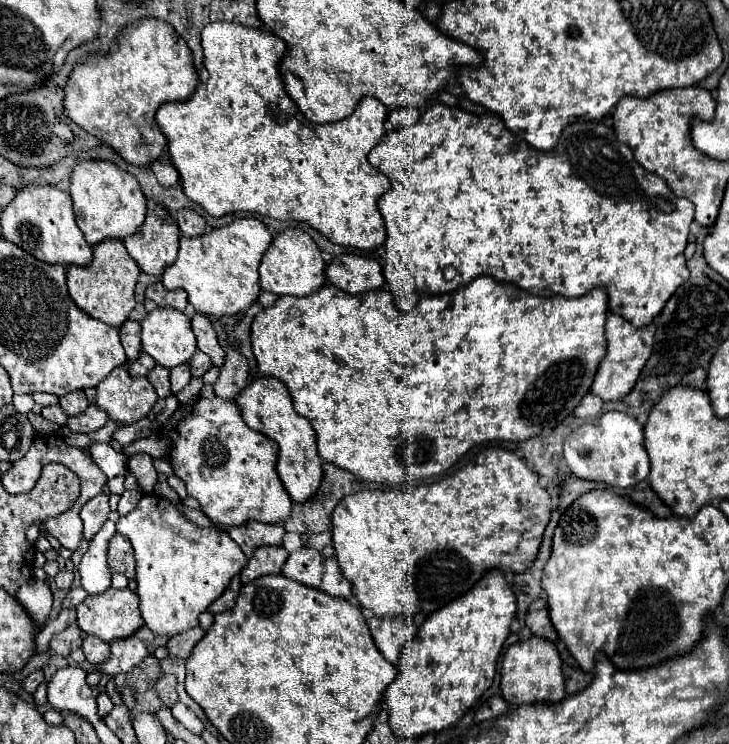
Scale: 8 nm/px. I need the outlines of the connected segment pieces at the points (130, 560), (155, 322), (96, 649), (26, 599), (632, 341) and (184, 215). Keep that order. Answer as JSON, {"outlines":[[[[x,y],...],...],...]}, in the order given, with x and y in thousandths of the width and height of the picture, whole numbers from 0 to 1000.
{"outlines":[[[[158,716],[150,727],[150,743],[147,743],[150,765],[155,770],[169,770],[174,778],[185,778],[185,749],[182,735],[177,724]]],[[[215,413],[193,431],[193,464],[215,491],[237,496],[257,488],[270,472],[267,450],[259,437],[259,426],[243,415]]],[[[119,853],[117,862],[114,862],[114,878],[117,878],[117,886],[125,891],[125,894],[139,894],[150,886],[152,875],[150,875],[150,867],[144,862],[139,862],[136,856],[128,856],[128,853]]],[[[56,778],[37,781],[23,794],[21,805],[32,813],[32,819],[37,821],[37,827],[48,837],[48,843],[56,843],[56,840],[64,837],[64,829],[70,824],[73,802],[70,802],[70,792],[64,789],[62,781],[56,781]]],[[[835,423],[833,434],[830,434],[833,474],[822,485],[822,493],[819,493],[819,501],[816,501],[816,509],[813,509],[808,528],[824,534],[827,539],[852,539],[855,534],[860,534],[866,528],[866,523],[871,520],[871,515],[879,504],[879,496],[885,493],[888,483],[893,480],[896,450],[898,450],[896,437],[888,437],[882,442],[871,442],[857,429],[852,429],[846,423]]],[[[248,281],[243,286],[243,302],[251,319],[270,319],[281,313],[281,294],[262,281]]]]}

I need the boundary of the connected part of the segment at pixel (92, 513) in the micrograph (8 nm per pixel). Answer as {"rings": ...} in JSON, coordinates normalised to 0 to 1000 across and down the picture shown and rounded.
{"rings":[[[144,663],[128,668],[125,673],[119,673],[119,679],[111,684],[111,698],[114,698],[114,722],[119,727],[128,724],[128,719],[141,708],[141,703],[147,700],[150,692],[150,668]]]}

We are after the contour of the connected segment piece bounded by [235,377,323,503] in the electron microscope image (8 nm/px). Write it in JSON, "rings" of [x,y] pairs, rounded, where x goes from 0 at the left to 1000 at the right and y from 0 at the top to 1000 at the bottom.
{"rings":[[[355,507],[355,509],[344,512],[339,517],[339,523],[325,531],[322,542],[331,550],[331,560],[336,563],[336,569],[344,577],[366,585],[369,590],[374,590],[383,598],[377,630],[380,630],[380,638],[388,647],[388,655],[396,663],[399,673],[402,676],[424,673],[440,652],[440,641],[443,641],[440,617],[435,612],[432,579],[418,560],[405,555],[394,520],[383,509]]]}

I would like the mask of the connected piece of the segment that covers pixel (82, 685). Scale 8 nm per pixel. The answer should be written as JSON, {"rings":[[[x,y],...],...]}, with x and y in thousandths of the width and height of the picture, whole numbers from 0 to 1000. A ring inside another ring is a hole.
{"rings":[[[106,894],[84,897],[73,905],[64,918],[64,942],[75,956],[100,956],[119,964],[122,969],[133,964],[133,934],[117,915],[119,905]]]}

